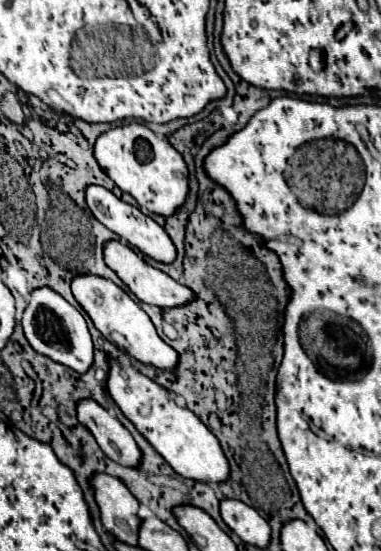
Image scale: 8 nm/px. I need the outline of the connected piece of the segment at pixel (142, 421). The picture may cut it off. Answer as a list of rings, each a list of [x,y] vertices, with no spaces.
[[[107,356],[109,372],[105,380],[105,388],[109,396],[115,400],[115,404],[121,408],[123,416],[135,424],[135,428],[147,438],[147,442],[171,464],[171,468],[193,480],[201,482],[223,482],[227,478],[229,466],[225,460],[225,454],[221,452],[221,446],[217,438],[211,434],[211,430],[187,408],[179,408],[171,392],[167,394],[167,388],[157,384],[155,380],[143,376],[133,366],[121,366],[117,358]]]

